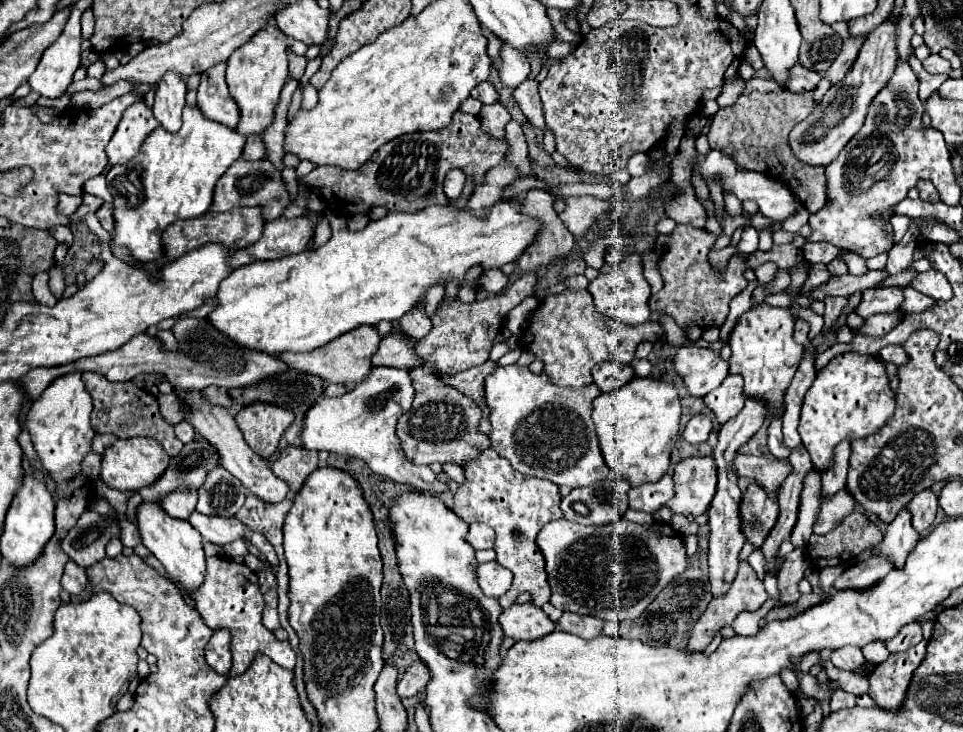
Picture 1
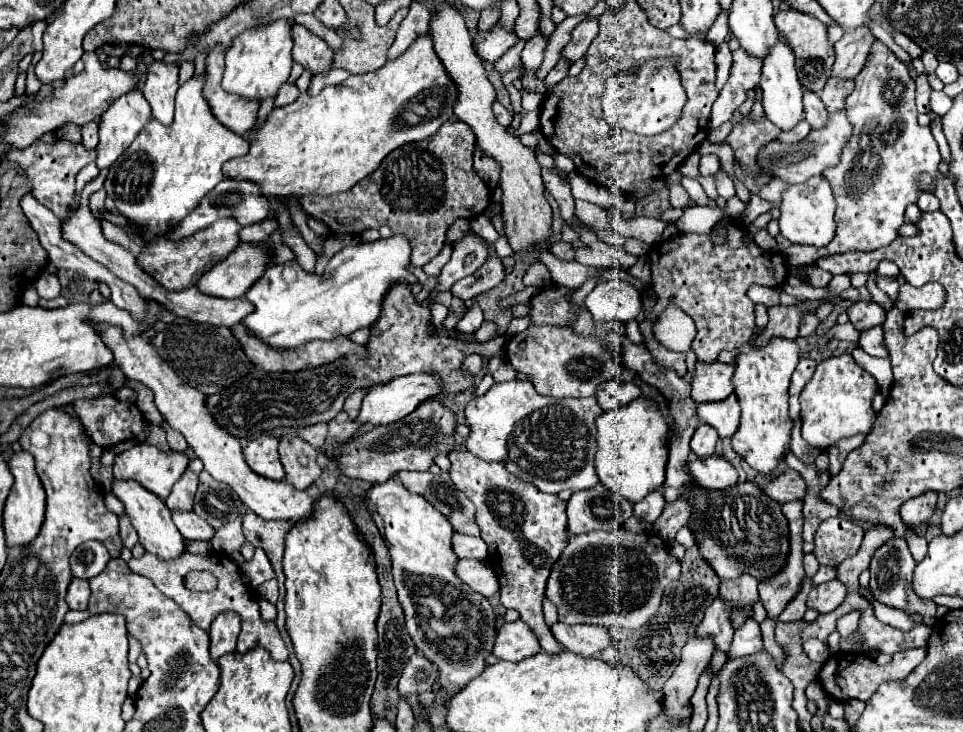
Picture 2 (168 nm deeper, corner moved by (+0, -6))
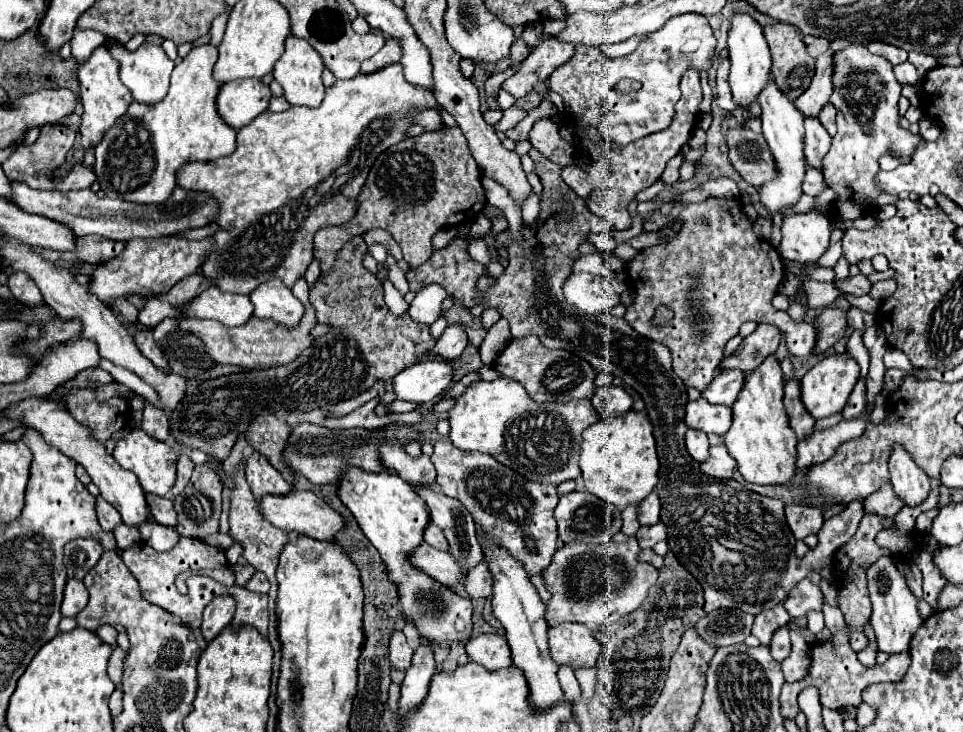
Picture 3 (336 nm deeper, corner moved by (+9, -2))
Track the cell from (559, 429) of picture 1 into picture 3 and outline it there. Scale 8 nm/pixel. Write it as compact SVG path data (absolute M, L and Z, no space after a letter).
M514 379L478 381L470 385L450 409L450 439L458 449L492 455L530 481L560 485L582 475L578 459L582 431L600 419L590 399L568 403L536 403Z

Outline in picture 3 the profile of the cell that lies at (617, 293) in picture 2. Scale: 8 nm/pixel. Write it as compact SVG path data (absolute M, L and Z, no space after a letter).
M592 273L570 275L564 283L564 297L568 303L578 307L578 311L588 315L608 313L620 305L620 295L612 289L610 281Z

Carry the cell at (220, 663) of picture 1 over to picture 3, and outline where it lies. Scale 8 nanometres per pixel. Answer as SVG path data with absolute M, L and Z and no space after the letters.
M220 595L216 599L212 599L206 609L204 609L204 619L202 619L202 635L204 639L210 643L216 635L220 635L220 631L224 631L234 615L236 603L232 597L228 595Z

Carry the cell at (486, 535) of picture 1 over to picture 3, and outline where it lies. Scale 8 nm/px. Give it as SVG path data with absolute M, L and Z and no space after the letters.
M434 523L428 525L428 529L426 529L426 533L424 533L424 541L426 541L428 545L440 549L440 551L448 551L448 549L450 549L450 545L448 545L444 533L442 533L440 527L436 527Z

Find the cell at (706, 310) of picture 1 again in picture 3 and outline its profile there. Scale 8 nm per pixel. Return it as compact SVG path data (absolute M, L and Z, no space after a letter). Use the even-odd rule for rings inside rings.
M710 197L702 203L690 203L678 219L684 223L682 231L672 237L668 243L654 245L642 249L630 263L628 263L628 277L636 291L634 305L628 307L624 319L630 323L646 339L664 343L672 353L672 369L674 373L690 387L702 391L714 377L714 369L722 361L722 349L728 339L738 335L738 329L744 321L754 323L770 323L776 325L782 333L786 333L786 345L792 355L808 357L818 341L818 329L812 323L796 323L790 319L786 311L776 311L770 301L778 291L780 281L784 279L784 261L780 253L764 239L760 239L748 217L744 215L740 203L736 199L716 199ZM658 305L670 305L674 311L674 319L668 327L658 329L650 325L654 309Z

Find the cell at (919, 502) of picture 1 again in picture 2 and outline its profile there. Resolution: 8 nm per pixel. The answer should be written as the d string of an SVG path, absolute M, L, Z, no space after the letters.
M933 491L925 493L925 495L919 495L919 497L913 497L913 499L905 501L905 503L899 507L901 519L903 519L907 525L925 523L925 521L929 521L929 517L933 515L935 503L937 503L937 493L933 493Z

